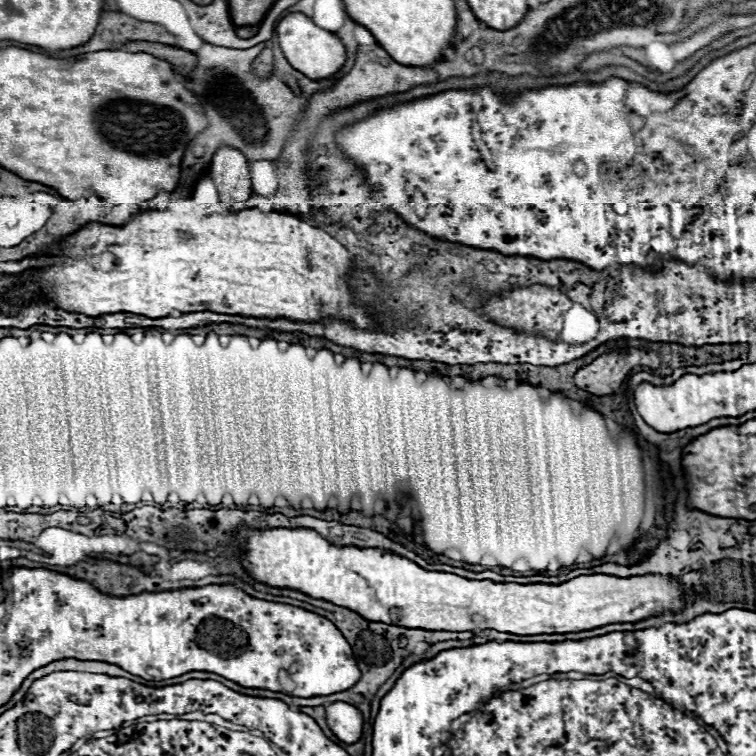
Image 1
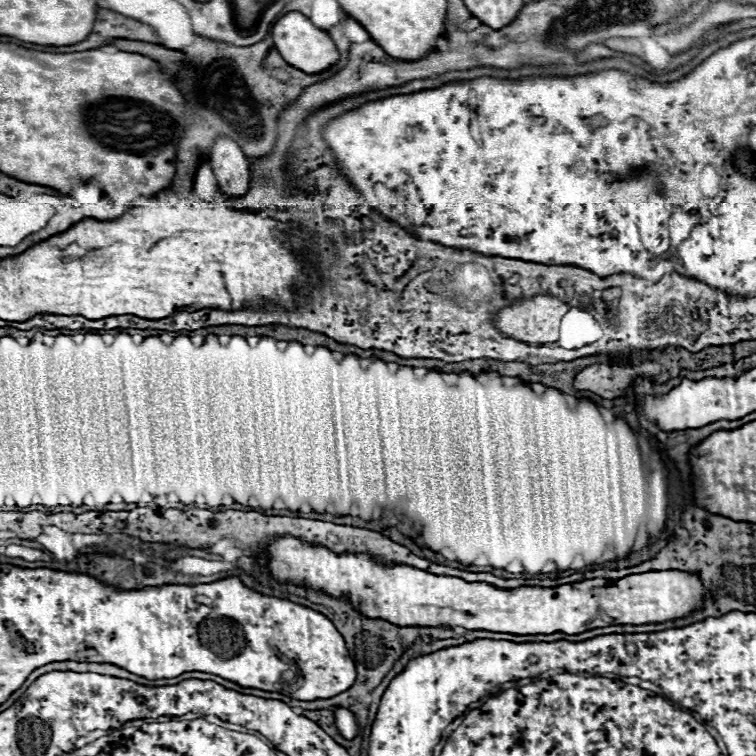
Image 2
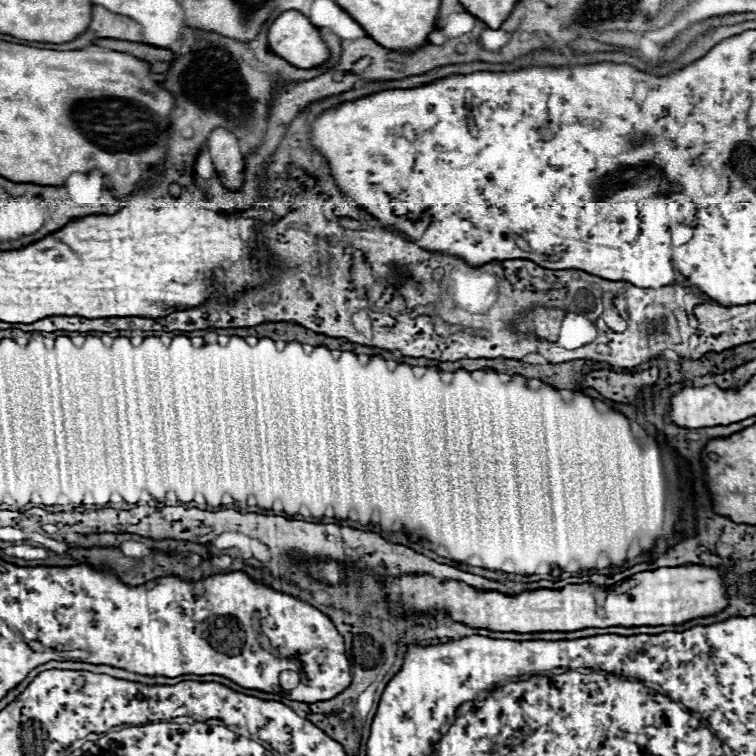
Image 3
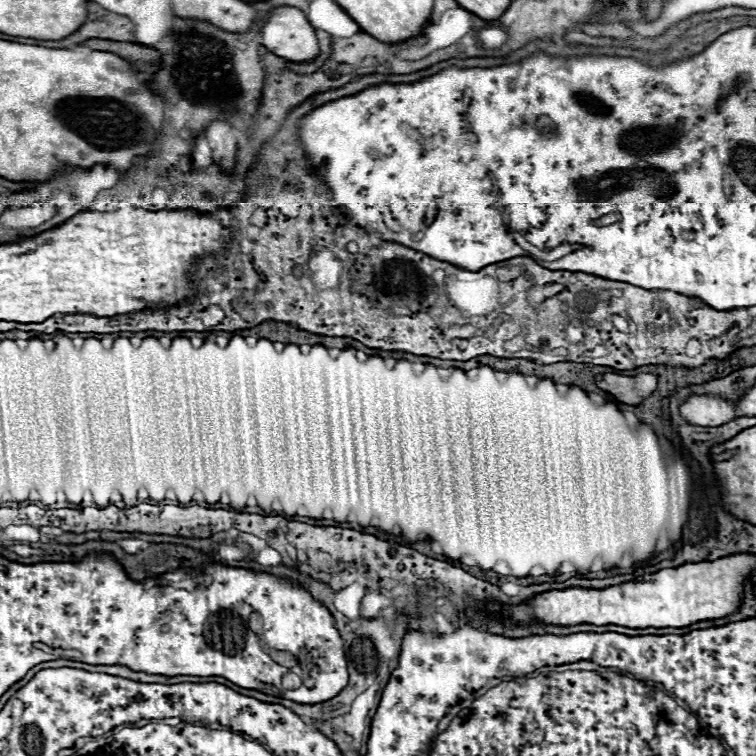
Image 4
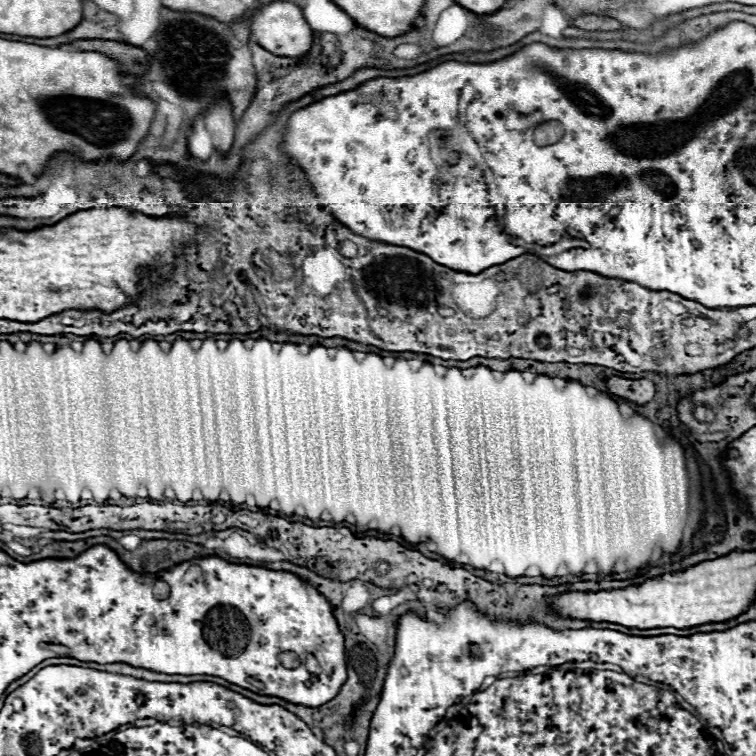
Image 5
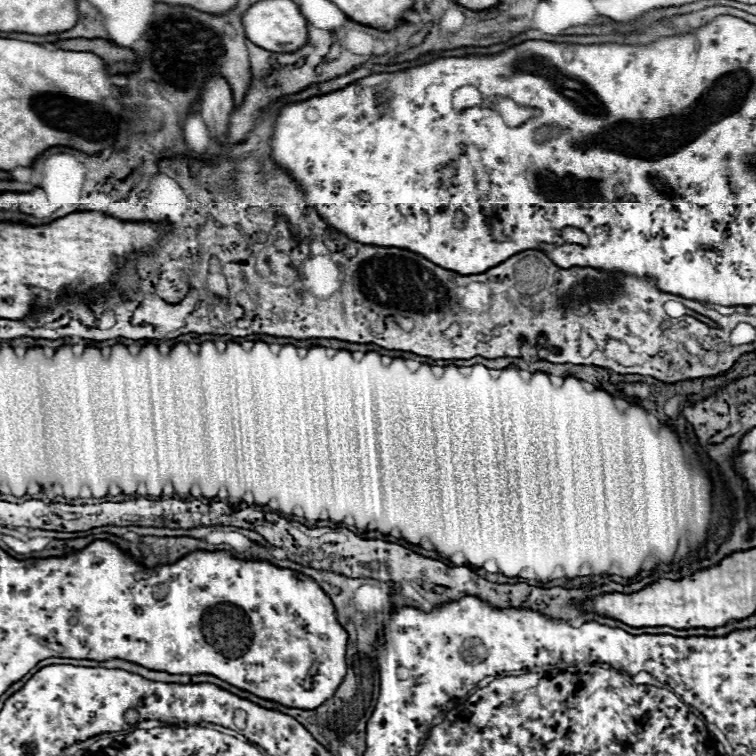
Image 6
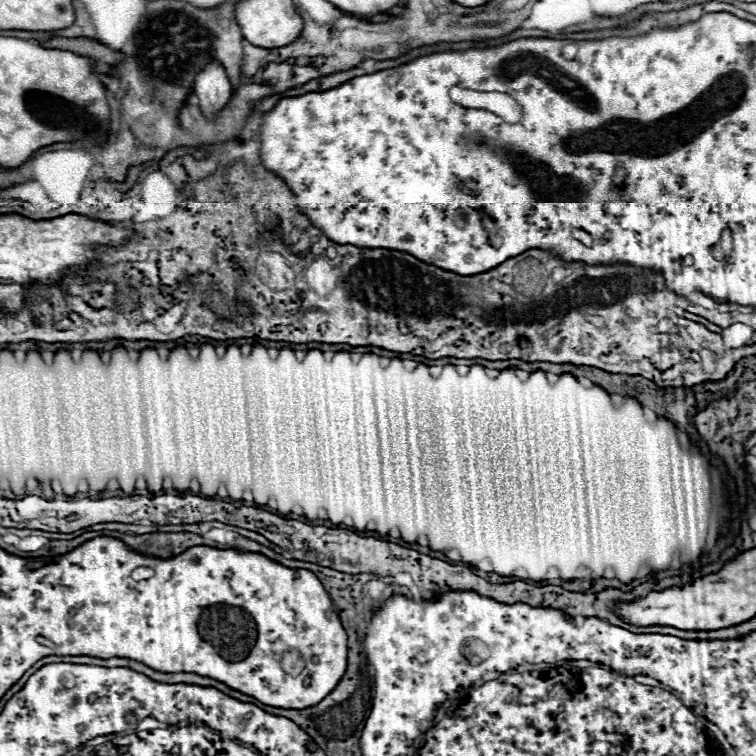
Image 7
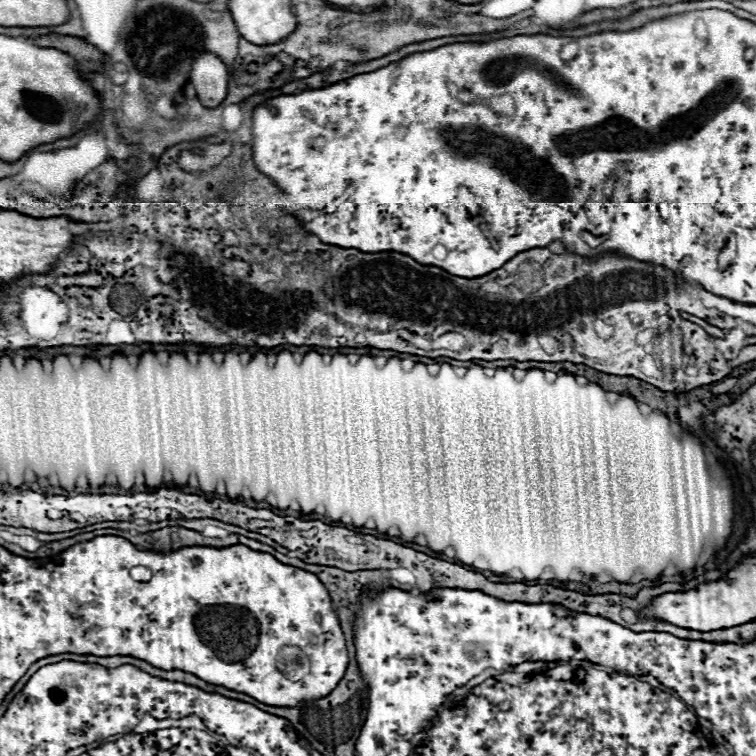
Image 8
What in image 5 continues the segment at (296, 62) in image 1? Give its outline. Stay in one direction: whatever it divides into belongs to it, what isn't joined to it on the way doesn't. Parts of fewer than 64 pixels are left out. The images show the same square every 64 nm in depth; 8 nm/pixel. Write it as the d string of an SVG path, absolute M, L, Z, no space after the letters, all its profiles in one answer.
M272 2L272 4L256 10L250 18L250 24L252 24L252 36L256 38L256 42L264 50L268 50L276 56L302 58L312 50L312 42L314 42L312 28L304 20L300 6L296 6L292 2Z

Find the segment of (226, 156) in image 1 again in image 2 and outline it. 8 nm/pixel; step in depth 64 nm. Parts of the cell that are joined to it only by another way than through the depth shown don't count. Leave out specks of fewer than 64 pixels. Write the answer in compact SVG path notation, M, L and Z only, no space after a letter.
M216 140L210 152L210 166L216 174L220 192L226 198L240 198L248 194L250 188L250 162L232 140Z

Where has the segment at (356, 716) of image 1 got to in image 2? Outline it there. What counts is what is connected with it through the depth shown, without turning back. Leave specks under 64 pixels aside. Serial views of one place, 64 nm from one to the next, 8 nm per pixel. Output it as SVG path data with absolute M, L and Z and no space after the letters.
M342 706L334 708L334 724L342 738L354 740L358 736L358 720L356 720L354 712L350 712L348 708L342 708Z

